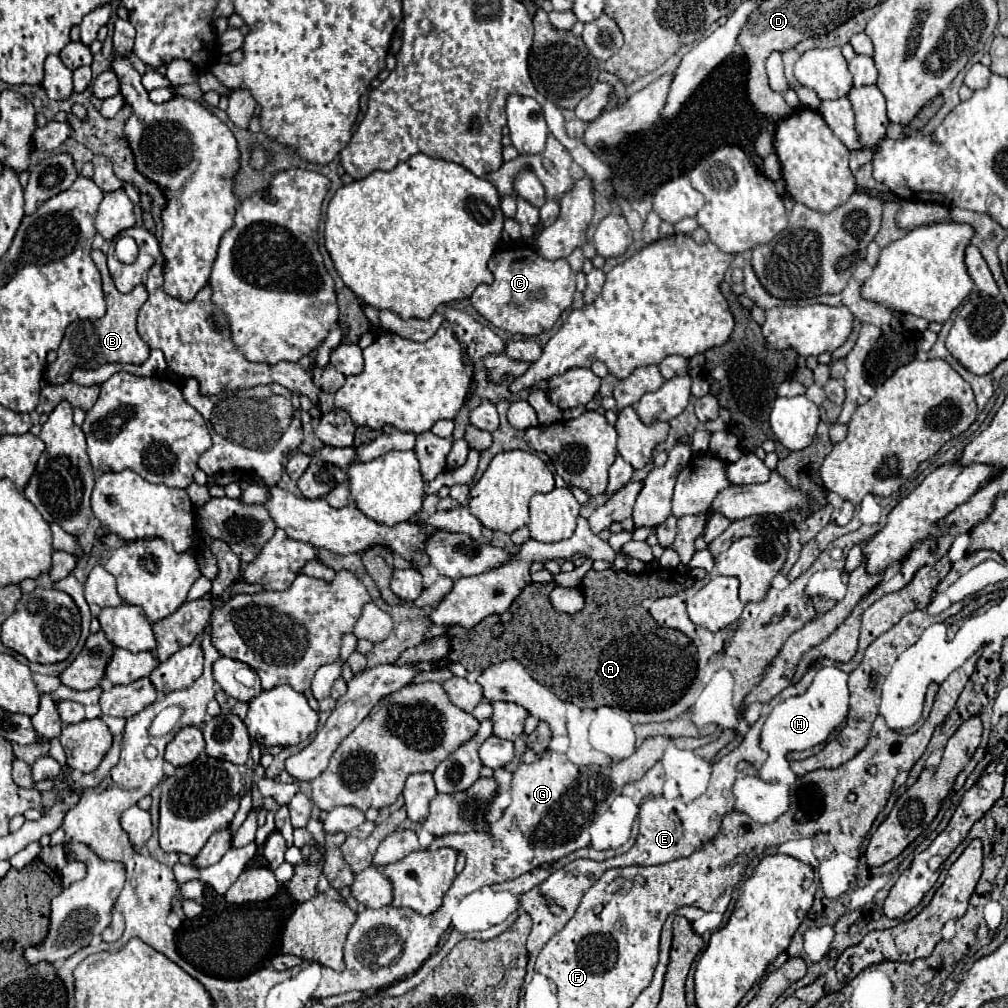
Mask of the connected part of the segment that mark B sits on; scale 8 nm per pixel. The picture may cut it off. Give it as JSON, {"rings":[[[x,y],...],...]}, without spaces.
{"rings":[[[93,251],[91,253],[95,265],[101,271],[103,279],[103,293],[107,301],[107,313],[101,319],[95,321],[73,321],[69,329],[65,331],[63,343],[57,351],[57,361],[51,363],[45,371],[45,381],[47,383],[67,383],[69,381],[69,371],[79,367],[79,369],[97,369],[105,363],[143,363],[149,357],[149,345],[139,337],[137,333],[137,313],[141,305],[147,301],[147,289],[145,285],[137,285],[129,293],[119,293],[117,287],[113,285],[113,279],[107,269],[107,257],[103,251]]]}

